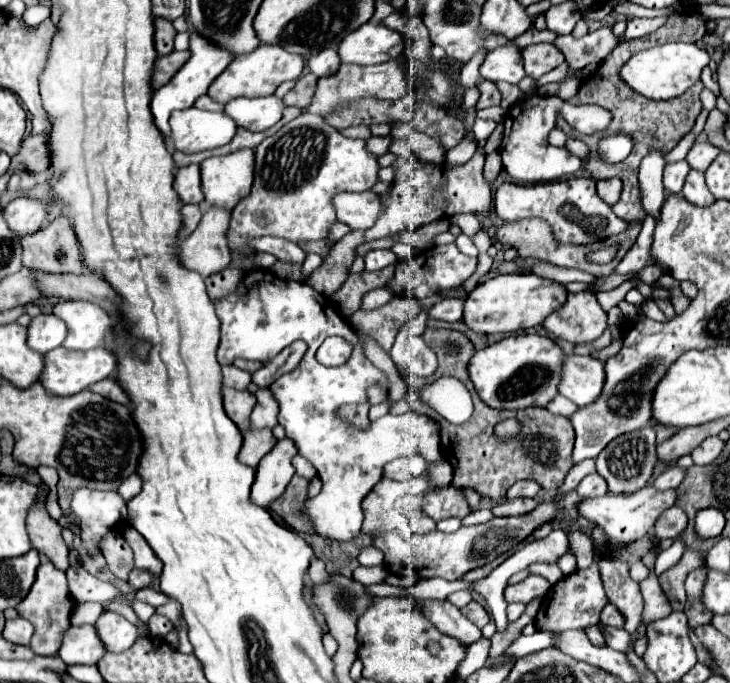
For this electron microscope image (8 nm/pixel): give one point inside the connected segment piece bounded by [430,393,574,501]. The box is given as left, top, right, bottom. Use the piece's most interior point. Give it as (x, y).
(542, 452)

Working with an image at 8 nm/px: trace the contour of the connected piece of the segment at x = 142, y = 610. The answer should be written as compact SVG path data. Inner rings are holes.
M134 601L132 603L132 609L134 609L134 613L136 613L136 617L138 617L138 621L142 625L146 625L148 619L154 615L154 607L148 605L148 603L142 603L142 601Z

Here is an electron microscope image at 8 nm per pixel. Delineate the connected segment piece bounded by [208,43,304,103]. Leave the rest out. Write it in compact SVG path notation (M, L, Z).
M260 43L252 53L244 53L244 57L236 57L222 75L210 85L208 95L218 103L228 103L236 97L266 97L276 91L276 87L284 81L296 79L304 69L304 59L300 55L288 53L278 45Z

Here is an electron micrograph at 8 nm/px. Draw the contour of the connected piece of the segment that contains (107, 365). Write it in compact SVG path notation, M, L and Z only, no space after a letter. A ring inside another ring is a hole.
M58 347L52 349L48 355L44 355L44 373L40 373L40 383L52 395L74 395L88 389L88 385L102 381L104 377L110 377L114 371L116 371L116 357L104 347L90 351L70 351Z

